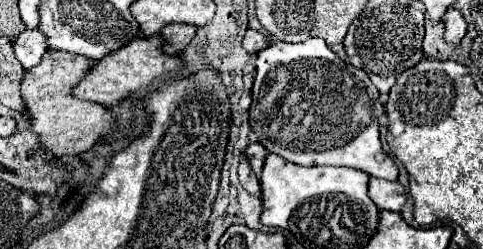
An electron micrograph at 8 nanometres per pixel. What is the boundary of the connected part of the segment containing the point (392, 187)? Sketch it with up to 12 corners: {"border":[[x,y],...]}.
{"border":[[371,177],[367,195],[377,209],[399,211],[405,189]]}

